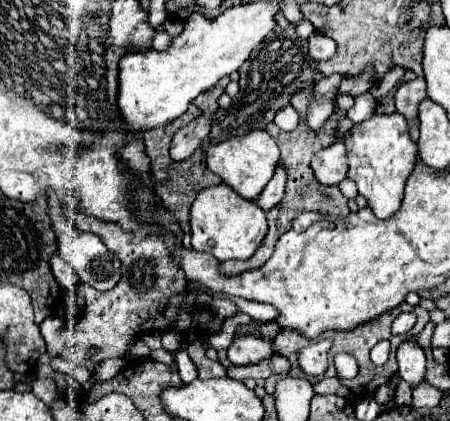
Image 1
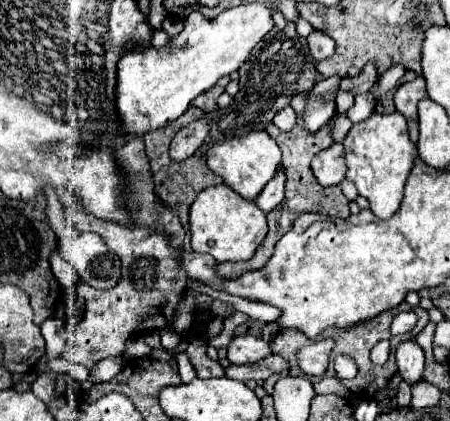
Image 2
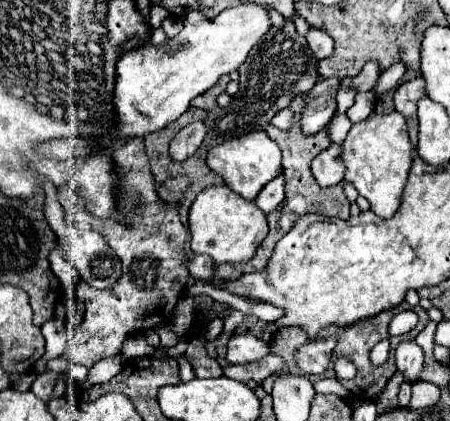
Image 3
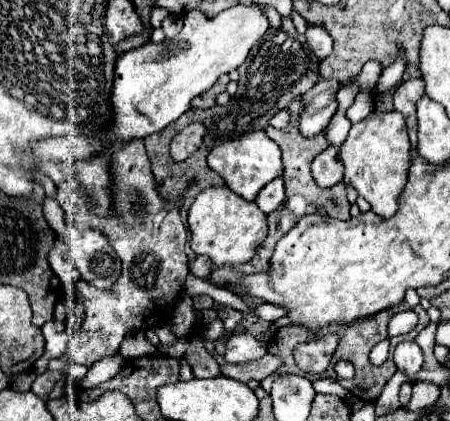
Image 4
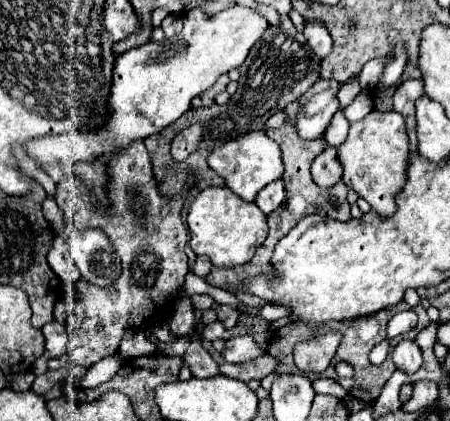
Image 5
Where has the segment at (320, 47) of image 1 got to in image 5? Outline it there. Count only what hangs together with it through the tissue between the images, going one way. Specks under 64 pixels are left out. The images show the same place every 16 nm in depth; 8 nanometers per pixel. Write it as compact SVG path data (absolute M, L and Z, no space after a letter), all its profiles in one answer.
M306 22L306 30L304 30L304 36L308 40L308 46L312 48L312 52L318 56L318 58L324 58L332 52L332 38L326 30L324 24L318 24L318 22Z

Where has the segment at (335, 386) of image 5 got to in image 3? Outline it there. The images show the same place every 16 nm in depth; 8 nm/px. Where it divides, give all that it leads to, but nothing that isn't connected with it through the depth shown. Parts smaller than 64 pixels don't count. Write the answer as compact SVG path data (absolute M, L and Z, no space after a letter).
M322 378L322 380L314 382L314 390L318 394L336 394L336 396L344 399L350 397L350 392L338 382L338 378Z

